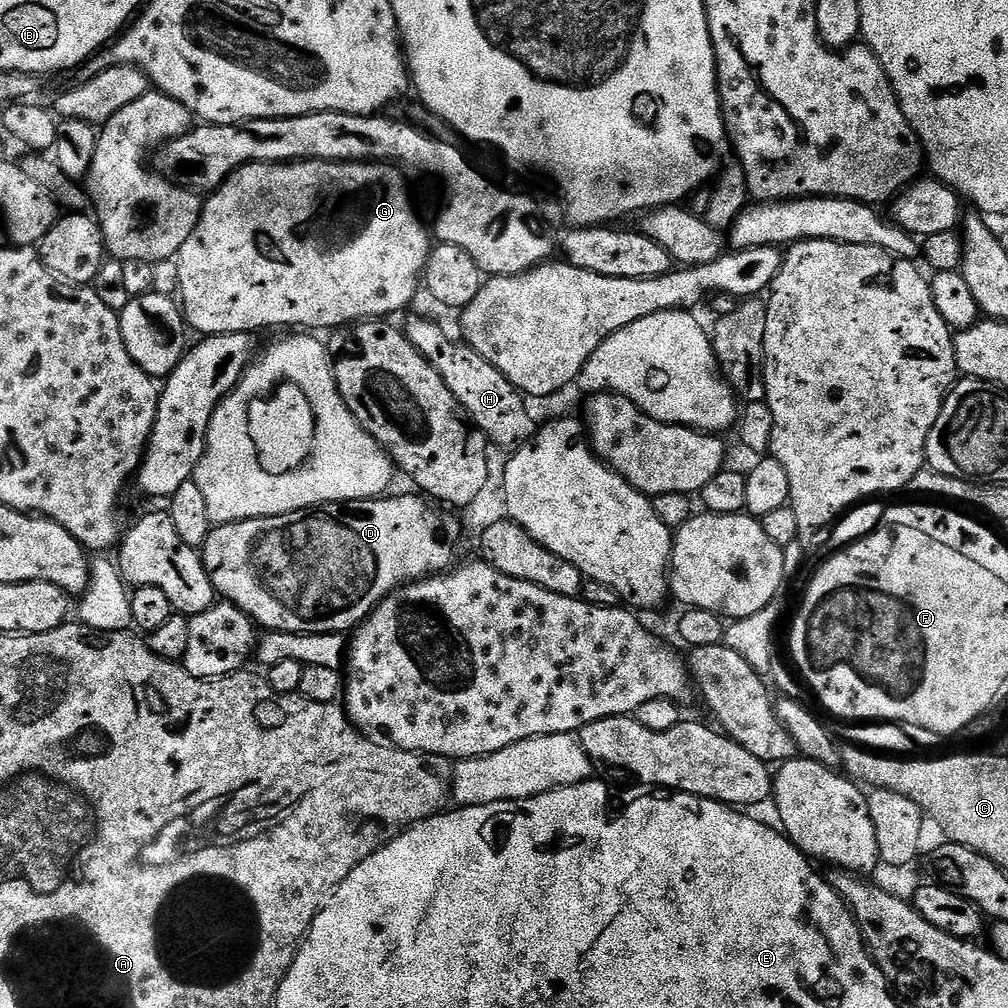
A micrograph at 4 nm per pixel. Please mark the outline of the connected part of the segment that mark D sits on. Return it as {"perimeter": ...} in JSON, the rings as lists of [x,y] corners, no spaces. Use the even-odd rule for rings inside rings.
{"perimeter":[[[415,495],[350,500],[281,516],[221,524],[213,527],[203,546],[204,568],[217,593],[227,603],[242,609],[261,629],[351,633],[399,585],[449,571],[457,563],[459,522],[448,513],[451,511],[441,510],[423,495]]]}

